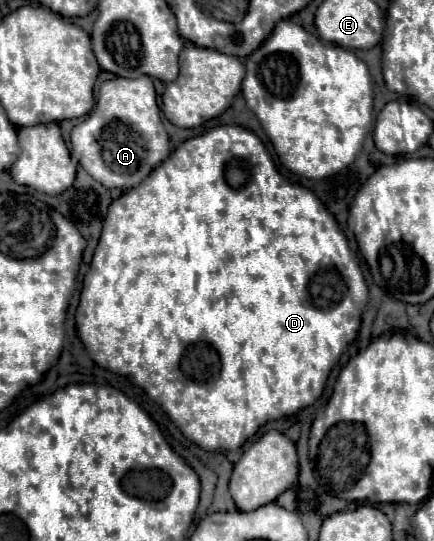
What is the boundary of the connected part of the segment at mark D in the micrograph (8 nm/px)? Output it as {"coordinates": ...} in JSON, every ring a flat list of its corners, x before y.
{"coordinates":[[217,126,179,144,175,152,165,162,161,162,139,186,127,190,121,198,111,202,91,268,83,278,75,322,81,342,99,366,109,372,127,376,135,386,141,386,147,396,167,412,171,422,183,432,187,440,195,442,203,450,217,452,237,450,265,422,293,416,301,408,311,406,321,396,325,380,331,368,337,364,341,352,355,340,365,304,367,286,359,261,323,202,305,186,285,180,277,172,263,142,251,130,241,126]]}

